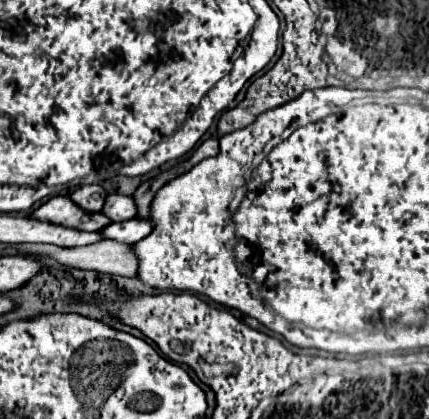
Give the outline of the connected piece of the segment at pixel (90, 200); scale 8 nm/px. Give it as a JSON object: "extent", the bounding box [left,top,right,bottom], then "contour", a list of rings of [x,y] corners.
{"extent":[70,184,106,214],"contour":[[[100,184],[80,186],[70,198],[80,208],[86,208],[86,212],[96,214],[96,212],[102,212],[102,206],[104,206],[104,200],[106,200],[106,190]]]}

